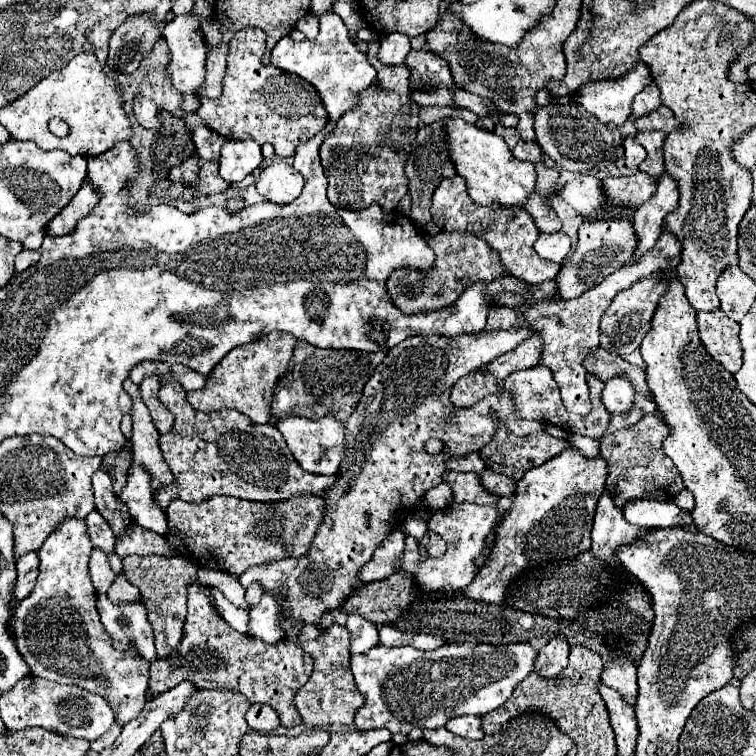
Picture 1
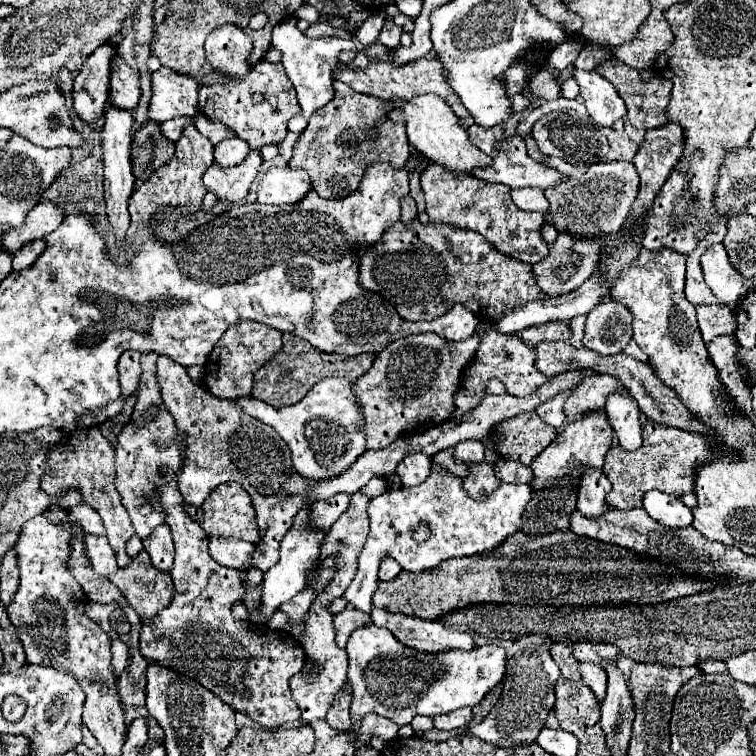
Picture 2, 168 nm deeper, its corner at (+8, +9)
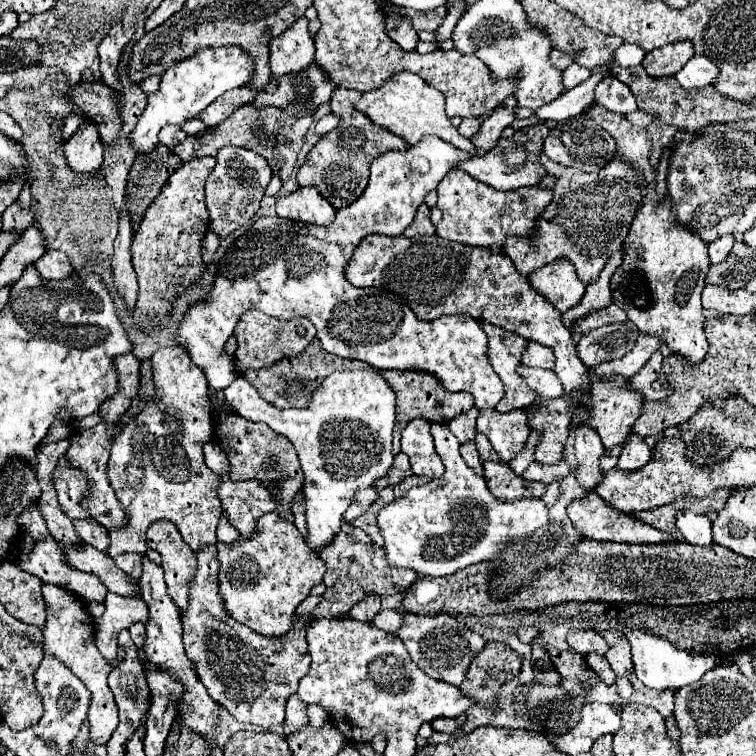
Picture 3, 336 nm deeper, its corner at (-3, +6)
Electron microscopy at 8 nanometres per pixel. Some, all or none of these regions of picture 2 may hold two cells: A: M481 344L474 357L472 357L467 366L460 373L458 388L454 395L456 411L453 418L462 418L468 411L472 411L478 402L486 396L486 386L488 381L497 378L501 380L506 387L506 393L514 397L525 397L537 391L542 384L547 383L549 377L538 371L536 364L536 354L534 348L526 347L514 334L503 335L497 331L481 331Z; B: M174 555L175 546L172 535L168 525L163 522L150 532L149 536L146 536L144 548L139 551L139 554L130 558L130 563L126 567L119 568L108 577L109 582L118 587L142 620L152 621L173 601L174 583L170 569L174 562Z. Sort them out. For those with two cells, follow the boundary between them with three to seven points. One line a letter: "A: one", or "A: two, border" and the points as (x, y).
A: one
B: two, border (144, 547), (155, 566), (169, 571)

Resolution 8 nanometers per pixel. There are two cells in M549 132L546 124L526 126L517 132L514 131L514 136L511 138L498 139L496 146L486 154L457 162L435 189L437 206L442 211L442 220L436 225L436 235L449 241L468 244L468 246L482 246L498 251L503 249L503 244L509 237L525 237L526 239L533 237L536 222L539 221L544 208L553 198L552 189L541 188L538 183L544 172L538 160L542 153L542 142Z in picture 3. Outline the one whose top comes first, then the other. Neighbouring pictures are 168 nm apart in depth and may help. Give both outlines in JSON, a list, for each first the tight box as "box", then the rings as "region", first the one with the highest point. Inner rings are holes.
[{"box":[456,124,550,190],"region":[[[534,124],[526,126],[521,130],[514,131],[511,138],[500,138],[496,146],[489,152],[479,157],[457,162],[456,169],[464,171],[472,178],[491,186],[495,190],[516,190],[523,186],[539,185],[542,178],[542,166],[540,166],[540,155],[542,153],[542,142],[547,138],[550,130],[546,124]]]},{"box":[435,167,553,251],"region":[[[455,167],[442,178],[435,191],[437,206],[442,211],[442,220],[436,225],[436,235],[468,246],[498,251],[503,249],[509,237],[533,237],[536,222],[553,198],[552,189],[539,185],[508,191],[495,190]]]}]

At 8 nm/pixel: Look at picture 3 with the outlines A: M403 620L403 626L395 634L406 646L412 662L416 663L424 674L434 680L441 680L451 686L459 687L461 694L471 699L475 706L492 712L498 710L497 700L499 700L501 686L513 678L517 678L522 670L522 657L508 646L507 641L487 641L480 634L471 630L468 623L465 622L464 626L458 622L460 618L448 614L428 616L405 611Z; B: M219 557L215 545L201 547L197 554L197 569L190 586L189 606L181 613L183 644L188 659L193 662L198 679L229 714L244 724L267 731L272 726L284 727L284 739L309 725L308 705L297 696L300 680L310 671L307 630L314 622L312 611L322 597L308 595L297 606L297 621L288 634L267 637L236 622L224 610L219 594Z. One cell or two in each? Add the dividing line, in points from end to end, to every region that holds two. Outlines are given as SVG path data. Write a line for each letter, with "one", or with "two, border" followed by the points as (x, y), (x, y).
A: two, border (487, 641), (469, 663), (459, 687)
B: two, border (296, 694), (294, 693), (286, 701), (282, 724)

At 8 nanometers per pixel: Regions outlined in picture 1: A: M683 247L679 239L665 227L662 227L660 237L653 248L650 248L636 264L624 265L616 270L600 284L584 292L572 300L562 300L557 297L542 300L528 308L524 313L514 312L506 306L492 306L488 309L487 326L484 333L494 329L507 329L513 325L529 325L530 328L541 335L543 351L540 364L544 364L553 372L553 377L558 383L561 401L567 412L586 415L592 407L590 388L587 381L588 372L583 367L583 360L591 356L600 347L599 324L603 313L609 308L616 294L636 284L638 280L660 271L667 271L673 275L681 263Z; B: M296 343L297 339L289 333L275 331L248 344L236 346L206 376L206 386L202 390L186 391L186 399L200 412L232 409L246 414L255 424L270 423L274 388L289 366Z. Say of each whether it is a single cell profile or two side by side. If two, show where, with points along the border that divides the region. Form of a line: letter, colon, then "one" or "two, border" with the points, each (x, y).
A: one
B: one

